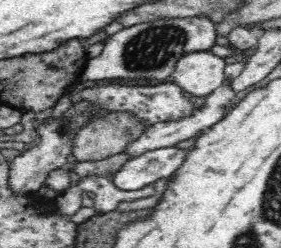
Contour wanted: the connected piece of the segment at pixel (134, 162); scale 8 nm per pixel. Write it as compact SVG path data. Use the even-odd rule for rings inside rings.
M166 147L146 151L129 158L114 174L115 187L123 191L137 191L166 177L169 179L182 164L186 150Z

